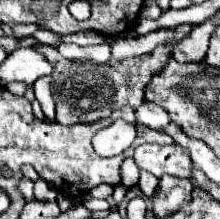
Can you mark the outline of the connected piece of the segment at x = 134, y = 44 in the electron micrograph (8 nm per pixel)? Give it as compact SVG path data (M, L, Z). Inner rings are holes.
M182 24L182 26L176 26L172 30L156 30L156 32L150 32L146 36L122 36L122 38L116 38L114 44L112 44L112 62L122 62L126 58L132 58L132 56L142 56L142 54L148 54L152 52L158 44L166 44L166 42L178 42L182 38L186 38L190 34L192 26L188 24Z

